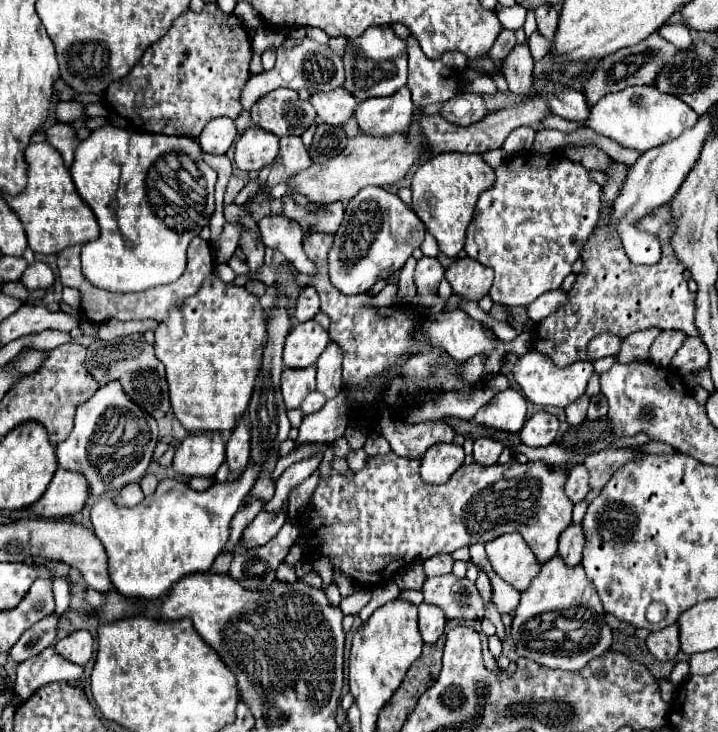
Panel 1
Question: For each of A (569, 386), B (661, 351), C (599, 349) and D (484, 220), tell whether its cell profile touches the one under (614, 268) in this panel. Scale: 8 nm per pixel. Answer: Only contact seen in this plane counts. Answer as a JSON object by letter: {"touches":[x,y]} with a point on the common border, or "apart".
{"A":{"touches":[554,361]},"B":{"touches":[677,329]},"C":{"touches":[600,335]},"D":{"touches":[598,223]}}

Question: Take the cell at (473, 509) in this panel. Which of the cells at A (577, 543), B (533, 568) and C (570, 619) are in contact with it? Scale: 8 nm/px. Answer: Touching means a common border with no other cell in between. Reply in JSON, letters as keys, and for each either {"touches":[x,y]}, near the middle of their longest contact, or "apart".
{"A":{"touches":[559,536]},"B":{"touches":[523,539]},"C":{"touches":[549,560]}}

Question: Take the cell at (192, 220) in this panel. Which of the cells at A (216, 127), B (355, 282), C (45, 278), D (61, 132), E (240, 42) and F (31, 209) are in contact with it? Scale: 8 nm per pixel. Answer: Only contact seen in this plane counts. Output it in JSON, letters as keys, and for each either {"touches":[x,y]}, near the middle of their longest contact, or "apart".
{"A":{"touches":[199,144]},"B":"apart","C":"apart","D":{"touches":[74,154]},"E":{"touches":[165,134]},"F":{"touches":[87,205]}}

